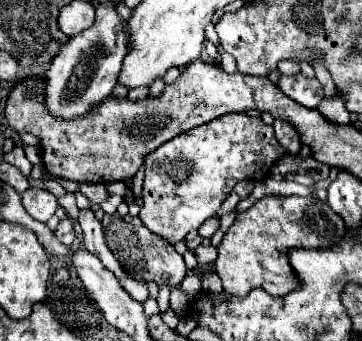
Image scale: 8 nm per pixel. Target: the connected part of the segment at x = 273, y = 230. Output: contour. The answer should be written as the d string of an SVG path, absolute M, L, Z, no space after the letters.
M265 196L249 210L241 212L225 232L217 252L215 272L223 282L223 290L245 296L251 288L265 288L269 294L283 296L297 286L297 278L289 268L289 248L327 248L345 236L345 222L327 204L317 198L301 196Z

